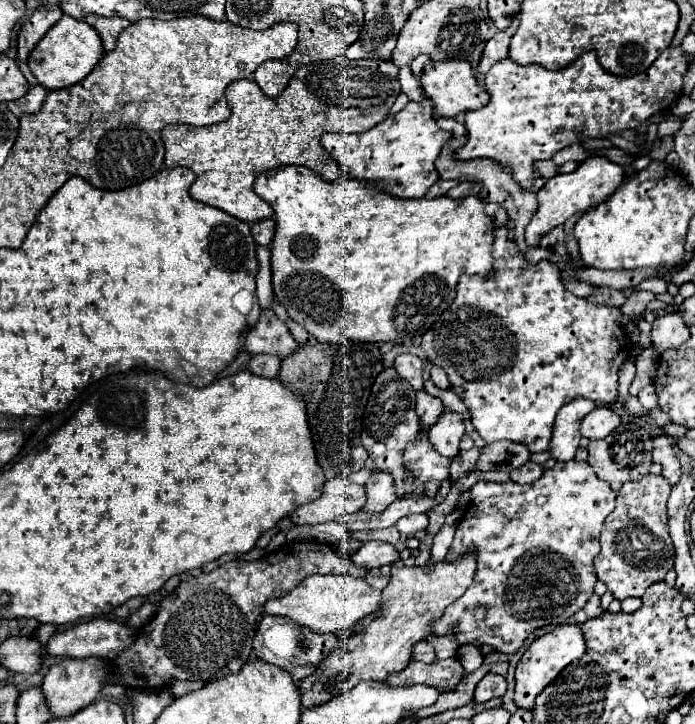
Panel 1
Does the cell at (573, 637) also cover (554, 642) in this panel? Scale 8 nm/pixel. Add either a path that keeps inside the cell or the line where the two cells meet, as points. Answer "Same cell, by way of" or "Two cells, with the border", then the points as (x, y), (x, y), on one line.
Same cell, by way of (562, 642)

